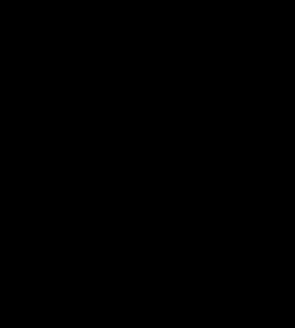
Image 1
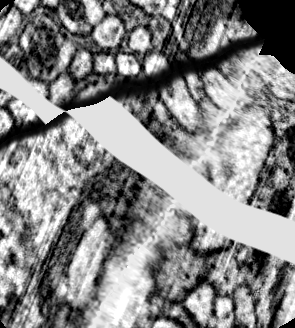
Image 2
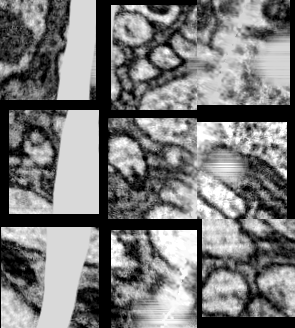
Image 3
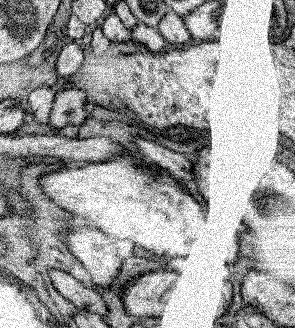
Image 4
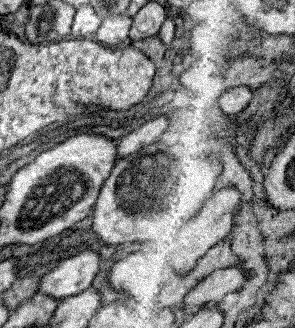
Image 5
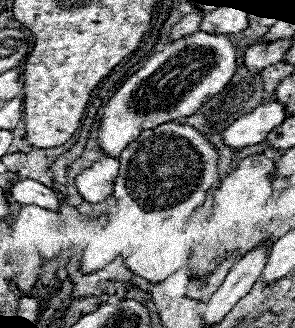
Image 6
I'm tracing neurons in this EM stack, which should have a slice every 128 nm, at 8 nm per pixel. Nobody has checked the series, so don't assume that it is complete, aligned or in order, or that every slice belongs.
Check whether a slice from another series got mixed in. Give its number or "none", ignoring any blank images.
none

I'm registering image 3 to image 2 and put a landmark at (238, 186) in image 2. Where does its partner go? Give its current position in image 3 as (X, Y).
(130, 275)

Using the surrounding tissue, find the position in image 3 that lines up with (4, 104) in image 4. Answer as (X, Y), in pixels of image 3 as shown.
(22, 115)

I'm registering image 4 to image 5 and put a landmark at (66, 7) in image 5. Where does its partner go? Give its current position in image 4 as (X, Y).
(191, 8)

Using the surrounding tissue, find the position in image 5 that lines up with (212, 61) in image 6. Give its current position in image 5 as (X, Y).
(37, 213)

